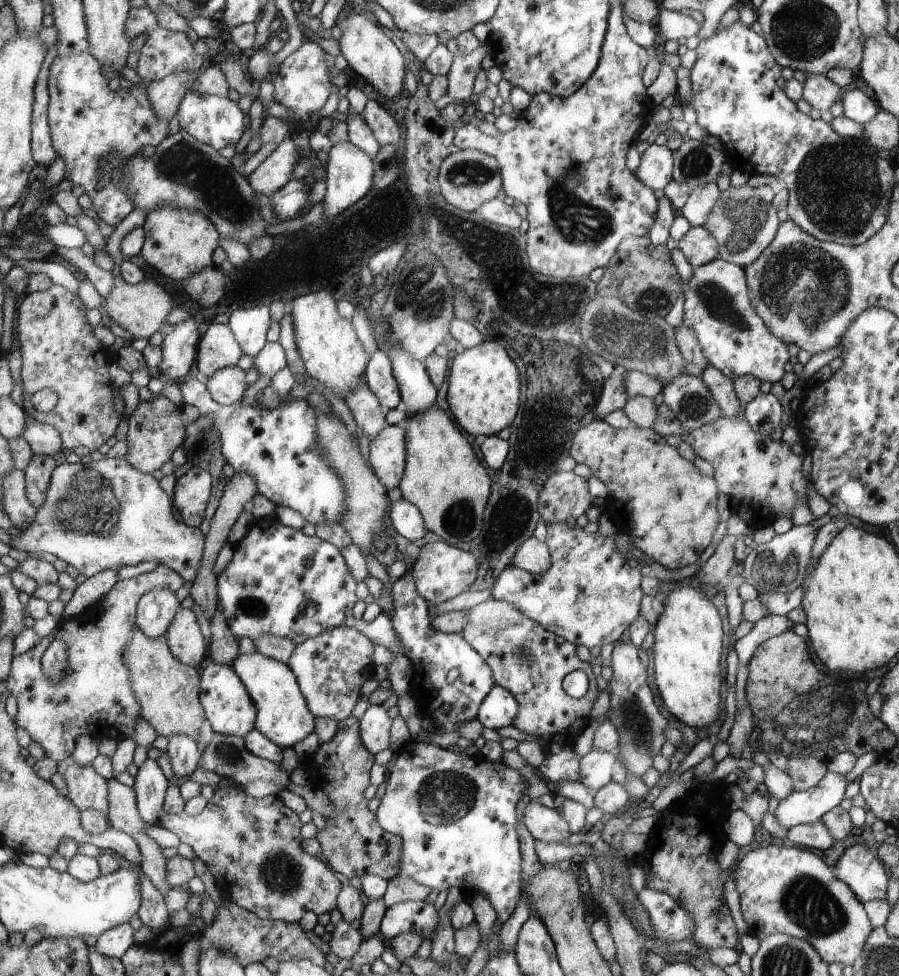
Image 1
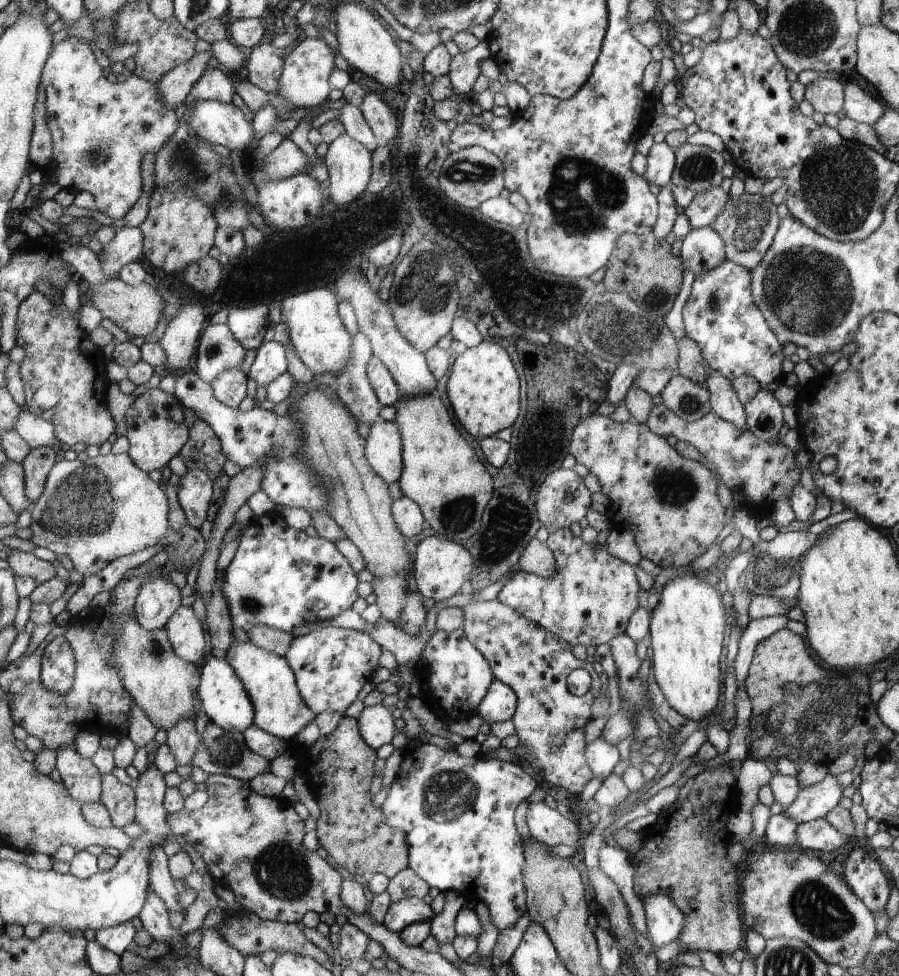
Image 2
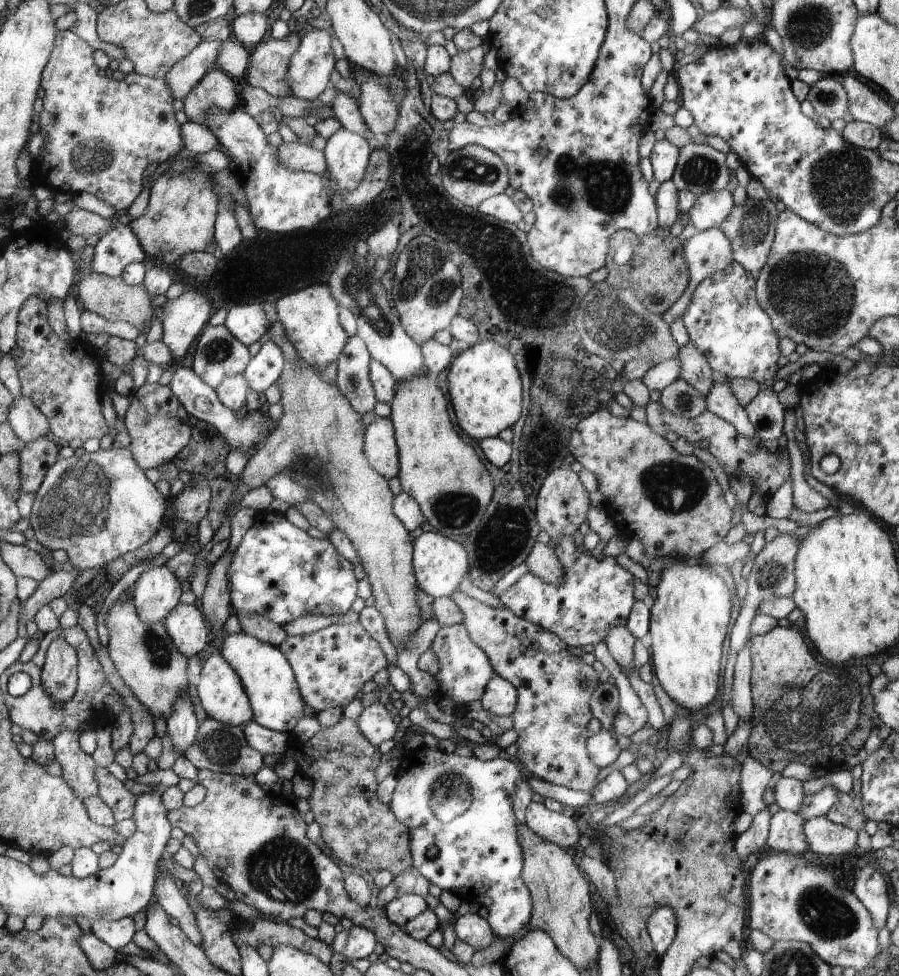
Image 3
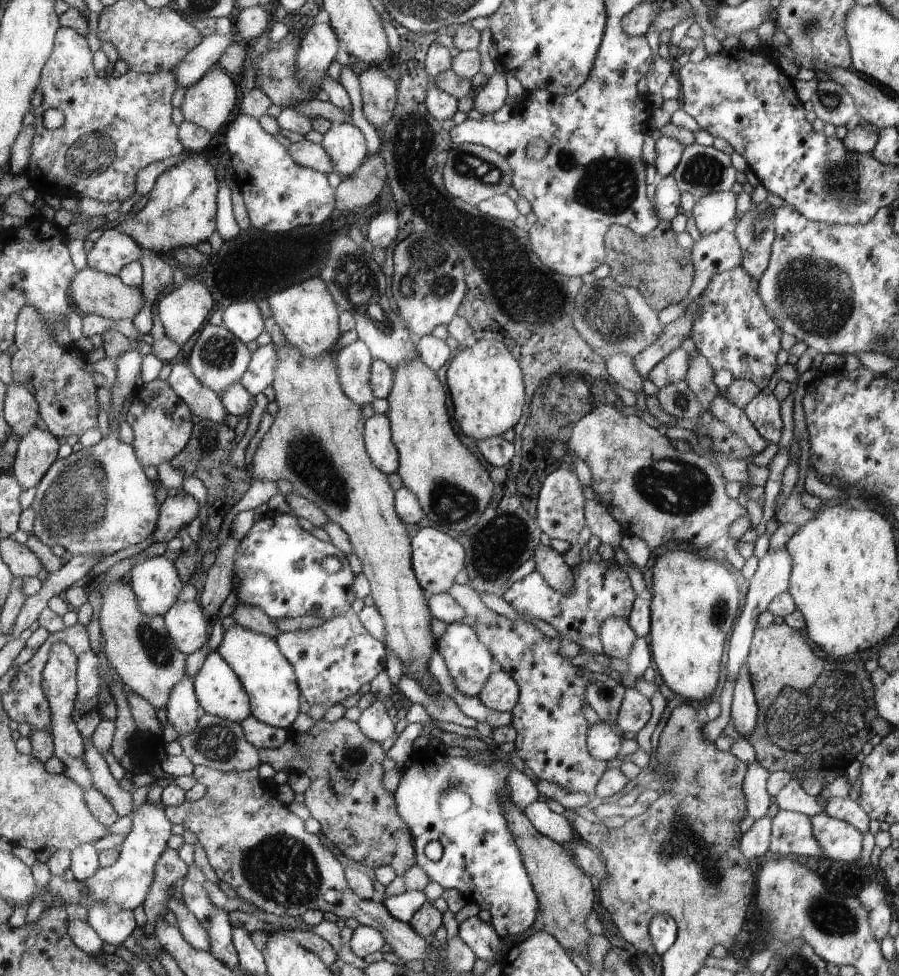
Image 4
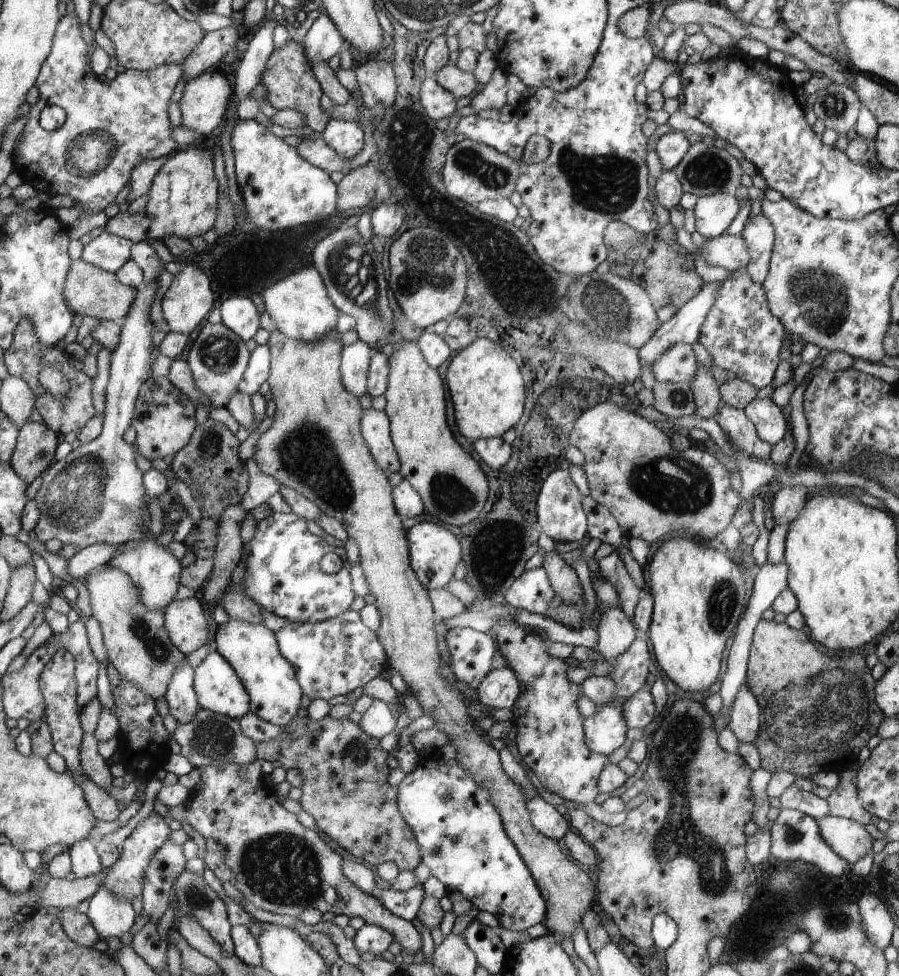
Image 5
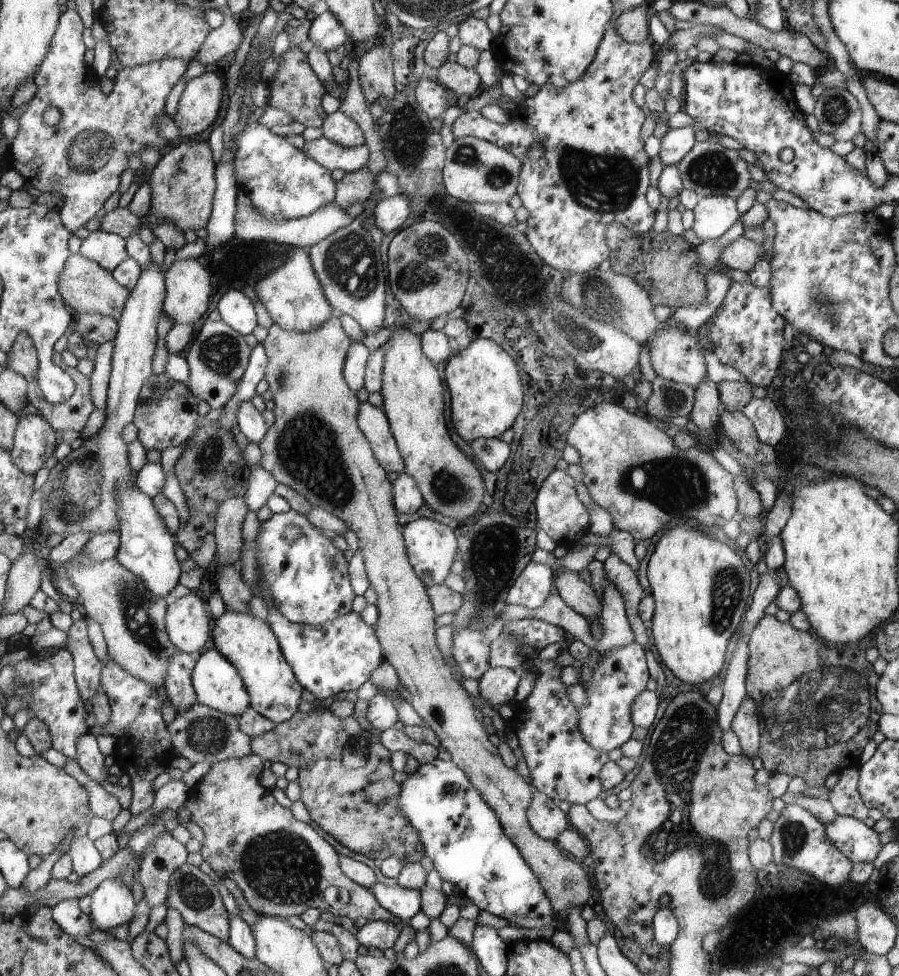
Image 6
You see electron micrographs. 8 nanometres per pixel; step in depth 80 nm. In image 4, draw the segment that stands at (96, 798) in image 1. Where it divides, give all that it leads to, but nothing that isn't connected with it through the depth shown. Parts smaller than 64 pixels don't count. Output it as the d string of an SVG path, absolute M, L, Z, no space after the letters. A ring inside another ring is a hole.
M55 642L52 646L52 655L47 660L45 667L40 671L40 683L46 702L51 710L51 735L53 738L53 756L59 758L64 764L63 773L70 777L83 789L93 786L92 771L85 761L84 738L76 727L73 718L77 700L77 666L80 659L73 651L73 647L65 642Z

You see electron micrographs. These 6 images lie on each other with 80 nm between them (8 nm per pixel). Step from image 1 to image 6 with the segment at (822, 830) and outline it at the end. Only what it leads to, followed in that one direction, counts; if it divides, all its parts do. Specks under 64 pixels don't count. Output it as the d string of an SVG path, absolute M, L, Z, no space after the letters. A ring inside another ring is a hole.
M838 815L834 821L823 825L829 841L853 863L873 862L883 847L879 834L874 829L869 828L864 821Z

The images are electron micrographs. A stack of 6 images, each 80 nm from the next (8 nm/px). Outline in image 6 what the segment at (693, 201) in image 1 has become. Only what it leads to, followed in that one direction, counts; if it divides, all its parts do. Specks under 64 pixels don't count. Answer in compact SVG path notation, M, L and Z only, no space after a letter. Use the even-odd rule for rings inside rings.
M724 195L701 197L693 213L692 229L703 241L720 238L740 218L736 199Z

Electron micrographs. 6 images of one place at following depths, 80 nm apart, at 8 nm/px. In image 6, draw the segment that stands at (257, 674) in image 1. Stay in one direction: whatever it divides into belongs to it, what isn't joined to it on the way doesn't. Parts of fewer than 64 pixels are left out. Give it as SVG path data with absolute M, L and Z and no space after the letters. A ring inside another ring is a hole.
M228 611L215 619L212 643L238 670L242 670L241 678L246 678L246 686L250 686L249 702L258 711L275 724L292 718L298 710L302 688L296 680L292 667L286 662L279 647L276 635L270 625L255 615Z

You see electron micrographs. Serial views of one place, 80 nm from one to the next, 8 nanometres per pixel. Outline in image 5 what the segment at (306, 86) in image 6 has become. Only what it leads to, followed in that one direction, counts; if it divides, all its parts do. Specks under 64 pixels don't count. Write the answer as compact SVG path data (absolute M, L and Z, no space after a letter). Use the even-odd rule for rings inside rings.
M291 38L284 46L276 47L266 63L260 80L266 88L265 100L278 111L293 108L302 112L306 116L306 125L318 133L323 133L324 129L329 126L331 116L324 112L323 108L320 108L322 90L320 90L320 84L312 72L312 66L305 57L305 47L302 44Z

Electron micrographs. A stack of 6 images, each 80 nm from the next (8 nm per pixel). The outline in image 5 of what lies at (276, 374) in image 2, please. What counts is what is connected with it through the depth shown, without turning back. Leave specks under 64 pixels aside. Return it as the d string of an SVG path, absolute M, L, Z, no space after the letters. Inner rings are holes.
M258 345L250 357L248 370L240 382L240 390L250 396L267 381L271 369L271 350L268 345Z

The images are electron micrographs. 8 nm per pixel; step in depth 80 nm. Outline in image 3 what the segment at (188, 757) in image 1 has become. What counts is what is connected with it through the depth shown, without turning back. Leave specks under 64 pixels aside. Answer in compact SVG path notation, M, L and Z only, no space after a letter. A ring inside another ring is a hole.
M189 695L175 703L173 713L166 719L167 735L172 740L174 748L184 753L194 744L198 734L198 718Z

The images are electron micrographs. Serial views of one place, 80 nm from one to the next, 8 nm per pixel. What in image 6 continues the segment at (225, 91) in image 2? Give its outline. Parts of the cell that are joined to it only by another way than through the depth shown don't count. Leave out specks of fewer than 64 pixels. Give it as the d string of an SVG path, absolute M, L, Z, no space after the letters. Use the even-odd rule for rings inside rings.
M203 73L186 83L173 121L184 139L206 132L220 116L225 82L215 73Z

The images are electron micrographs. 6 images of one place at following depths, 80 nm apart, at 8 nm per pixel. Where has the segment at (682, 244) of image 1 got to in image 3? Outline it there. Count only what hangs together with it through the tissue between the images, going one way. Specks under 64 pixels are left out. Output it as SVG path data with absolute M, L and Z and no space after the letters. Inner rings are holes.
M717 227L697 231L683 244L683 253L690 268L691 278L684 294L661 316L669 325L685 313L700 281L734 261L731 248L731 240Z

